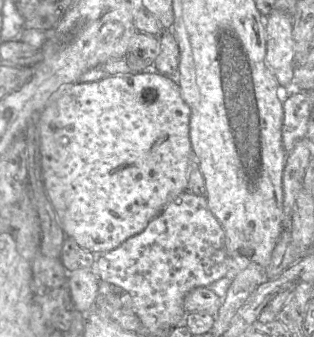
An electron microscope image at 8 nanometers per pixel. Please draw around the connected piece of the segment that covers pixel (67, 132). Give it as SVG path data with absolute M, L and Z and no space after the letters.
M155 70L107 75L94 82L64 84L52 93L39 114L39 149L45 191L65 236L72 238L78 245L93 254L103 254L142 232L174 196L186 191L188 174L194 163L189 137L189 121L190 110L182 98L177 82Z

